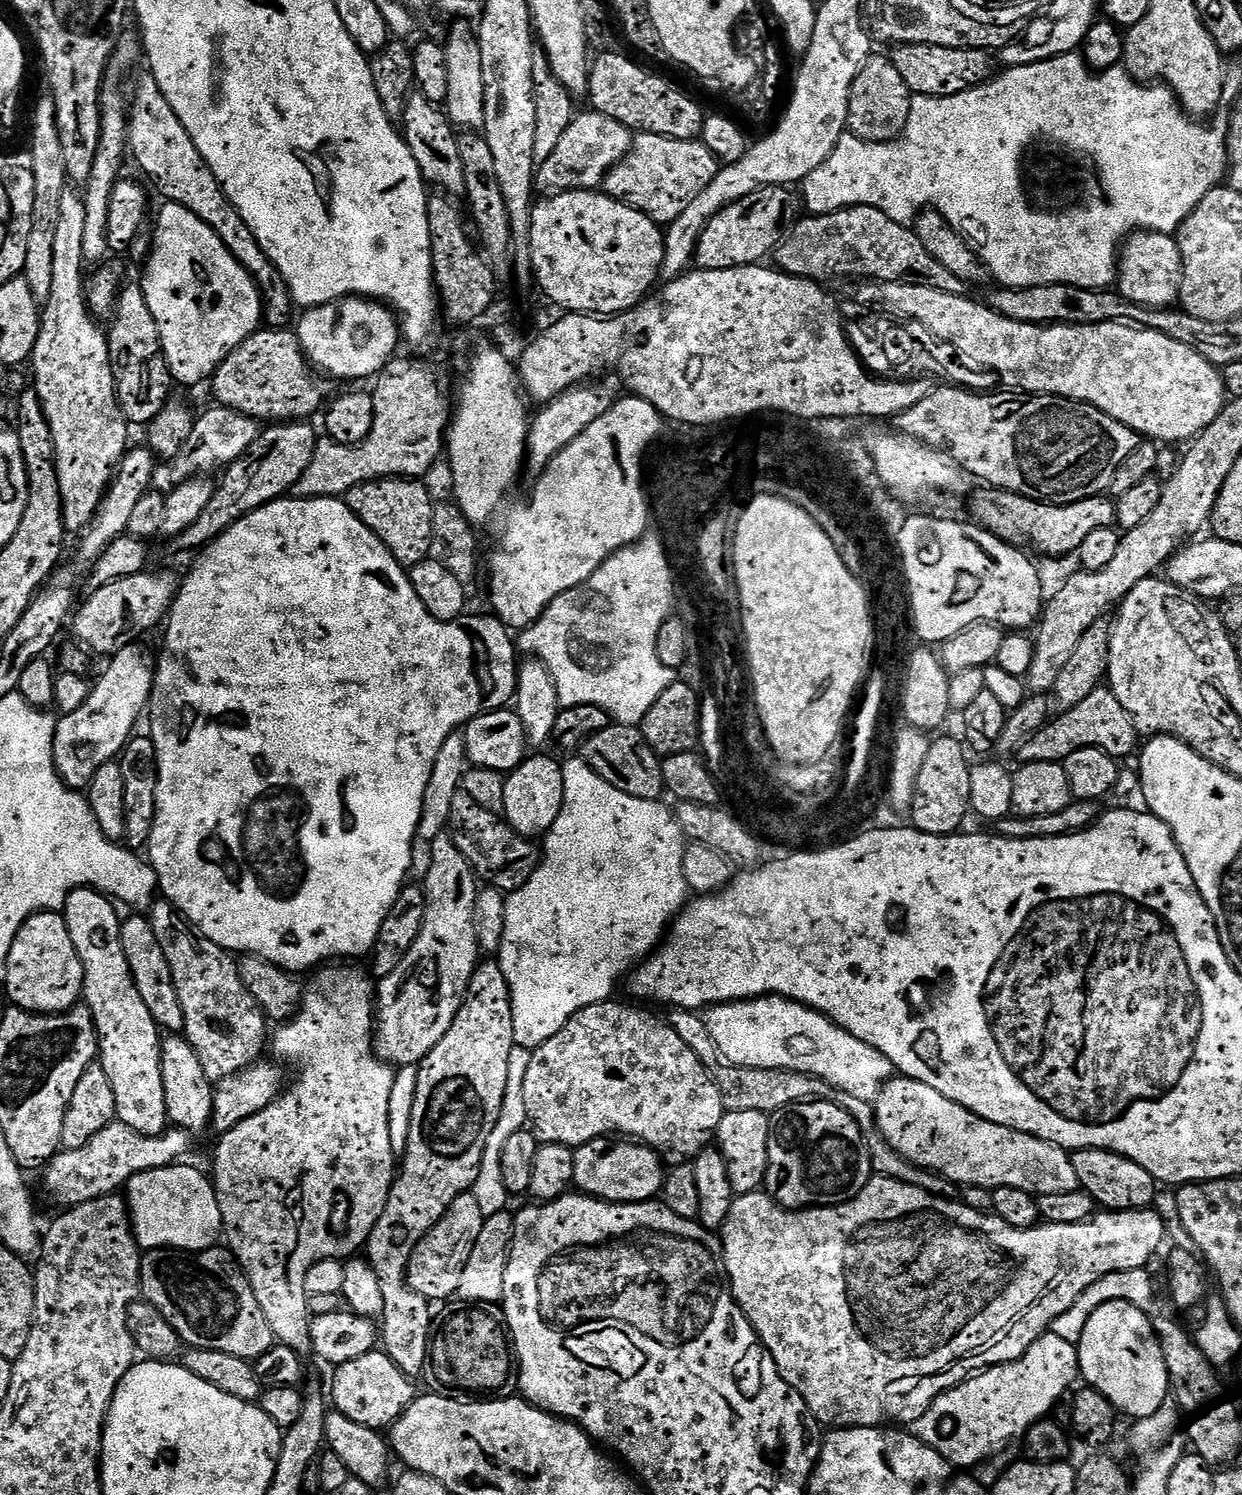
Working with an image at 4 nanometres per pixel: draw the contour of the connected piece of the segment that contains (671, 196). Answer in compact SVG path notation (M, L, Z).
M642 132L633 139L623 160L608 171L602 188L612 198L644 212L659 226L667 226L710 186L717 171L716 155L699 139L675 140Z

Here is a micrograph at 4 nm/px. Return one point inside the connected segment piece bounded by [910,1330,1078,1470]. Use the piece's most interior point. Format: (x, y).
(975, 1421)

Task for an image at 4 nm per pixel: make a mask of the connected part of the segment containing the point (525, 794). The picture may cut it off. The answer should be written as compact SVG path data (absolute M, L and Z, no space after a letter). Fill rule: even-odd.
M544 754L532 755L529 755L513 772L507 773L504 781L502 816L521 836L540 838L551 830L559 811L562 810L563 770L559 759L556 761L548 756L540 756Z

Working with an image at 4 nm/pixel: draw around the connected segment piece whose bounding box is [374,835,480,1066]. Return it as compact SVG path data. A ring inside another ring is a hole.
M451 835L440 836L432 844L432 857L428 860L428 877L424 880L424 920L420 933L402 962L389 976L378 984L378 1007L374 1012L374 1051L379 1060L393 1066L416 1066L425 1060L442 1042L446 1030L454 1022L460 1007L470 991L473 976L477 975L476 959L480 956L480 944L476 941L476 880L477 873L469 857L458 850Z

